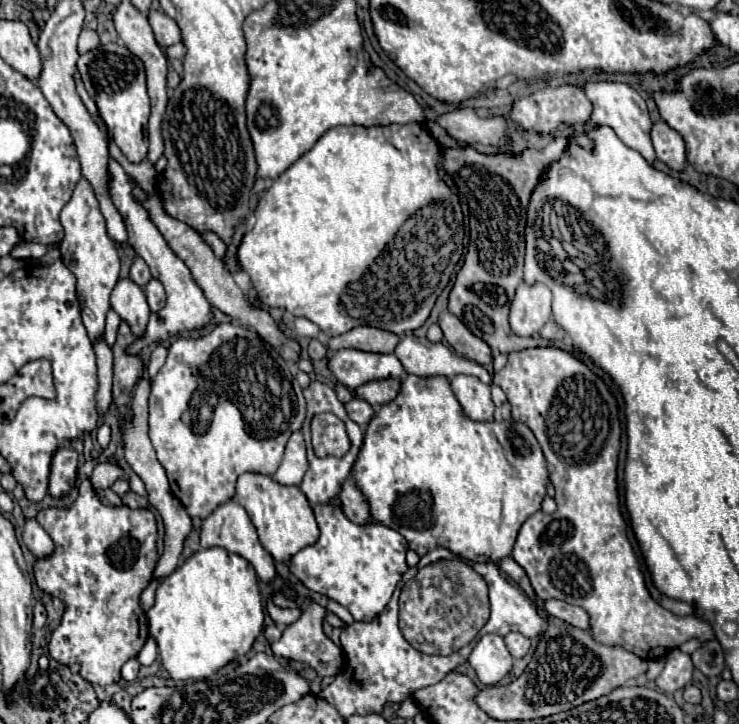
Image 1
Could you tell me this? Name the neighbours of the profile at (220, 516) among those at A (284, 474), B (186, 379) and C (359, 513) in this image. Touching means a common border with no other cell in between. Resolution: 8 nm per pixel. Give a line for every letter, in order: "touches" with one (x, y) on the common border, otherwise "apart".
A: apart
B: touches (217, 506)
C: apart

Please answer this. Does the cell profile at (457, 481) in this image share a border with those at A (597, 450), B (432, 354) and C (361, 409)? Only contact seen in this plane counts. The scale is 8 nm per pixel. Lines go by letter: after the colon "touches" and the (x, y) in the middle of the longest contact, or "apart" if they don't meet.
A: touches (538, 445)
B: touches (428, 376)
C: touches (371, 419)

